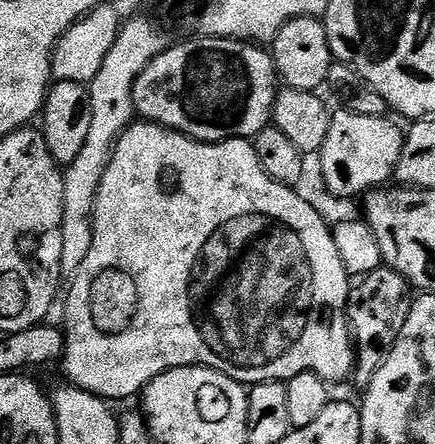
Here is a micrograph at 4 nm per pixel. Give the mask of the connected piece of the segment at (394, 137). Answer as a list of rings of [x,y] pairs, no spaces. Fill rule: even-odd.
[[[336,109],[331,112],[331,116],[332,120],[330,121],[330,129],[326,133],[326,141],[318,152],[320,175],[324,178],[325,189],[340,199],[352,199],[355,195],[360,197],[373,189],[383,188],[387,184],[384,182],[395,176],[396,166],[402,157],[405,132],[399,131],[391,123],[391,118],[382,115],[362,117],[362,113],[350,113],[343,109]]]

